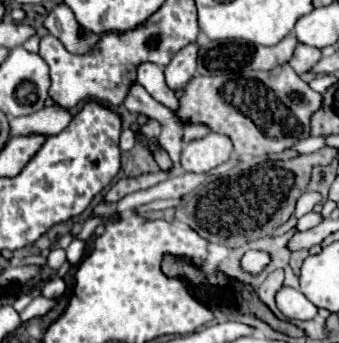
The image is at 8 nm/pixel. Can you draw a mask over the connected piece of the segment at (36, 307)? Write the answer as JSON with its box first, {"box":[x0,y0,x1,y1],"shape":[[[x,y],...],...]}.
{"box":[20,295,58,323],"shape":[[[38,295],[38,297],[20,313],[20,321],[26,323],[26,321],[30,321],[30,319],[40,319],[40,317],[44,317],[56,303],[58,303],[58,299],[46,299],[46,297]]]}

